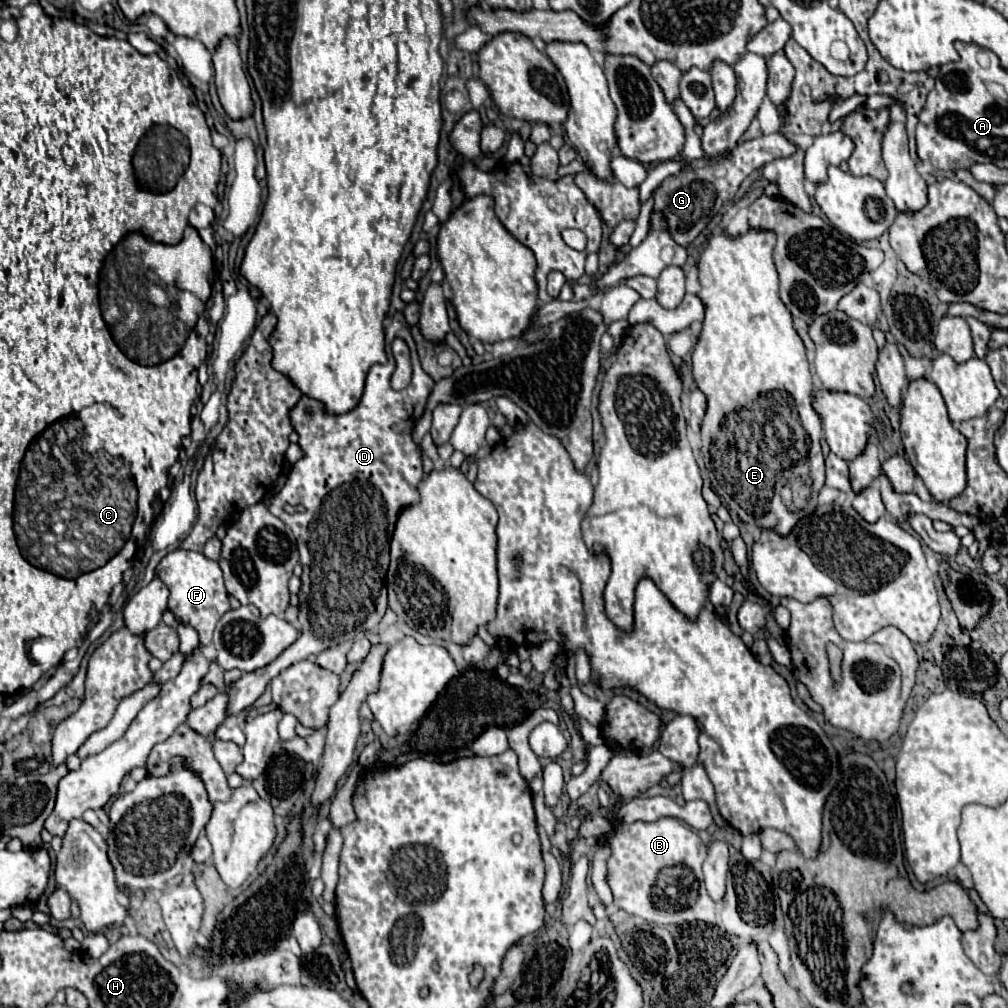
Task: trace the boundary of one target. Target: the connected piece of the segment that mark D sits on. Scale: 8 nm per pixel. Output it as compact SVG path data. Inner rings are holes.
M396 312L386 326L386 352L388 362L376 364L370 368L366 376L366 388L356 408L352 408L346 414L330 414L326 412L324 404L302 396L298 404L290 410L290 424L294 424L294 430L300 434L300 448L304 452L304 458L300 458L284 484L284 488L272 498L270 510L276 514L296 536L298 550L300 550L300 562L304 566L302 574L302 588L300 588L300 638L278 656L272 664L266 668L260 668L258 672L242 674L240 680L234 682L232 690L228 692L228 708L226 714L234 716L242 712L244 708L252 706L258 696L264 692L268 682L284 668L292 666L294 662L306 660L314 654L324 652L330 646L336 646L344 640L362 638L366 630L372 630L380 624L384 612L386 612L386 570L388 570L388 552L390 552L390 532L394 532L396 520L402 512L402 508L408 508L418 502L418 484L424 478L422 472L422 456L418 452L418 446L412 438L412 430L416 424L416 418L422 416L426 400L434 388L434 380L422 370L416 344L410 336L410 328L404 320L402 312ZM400 336L410 346L410 360L412 360L412 380L404 390L392 390L390 376L396 368L396 362L390 352L392 340ZM284 504L298 504L304 508L304 512L286 514L282 510Z

